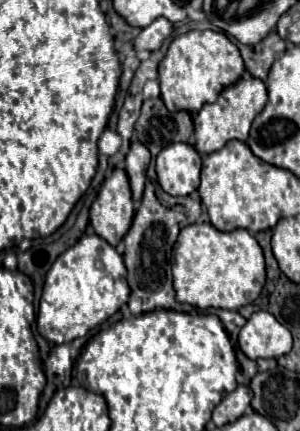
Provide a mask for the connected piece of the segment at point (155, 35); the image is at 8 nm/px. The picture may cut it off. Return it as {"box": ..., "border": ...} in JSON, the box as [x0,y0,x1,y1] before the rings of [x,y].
{"box":[135,18,173,50],"border":[[[157,18],[153,24],[141,30],[141,34],[135,38],[135,50],[159,50],[163,40],[171,34],[173,24],[167,18]]]}

